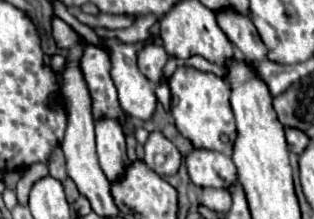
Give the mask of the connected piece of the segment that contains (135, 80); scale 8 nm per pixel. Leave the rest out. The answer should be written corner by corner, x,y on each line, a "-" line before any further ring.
106,39
106,47
110,49
110,59
112,59
112,79
118,89
120,97
120,107
136,119
150,119
156,111
156,95
152,91
150,81
138,71
136,65
136,55
142,47
148,43
122,43
118,39

